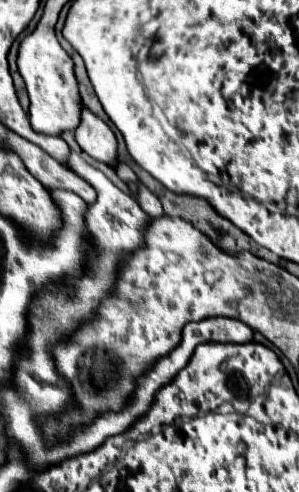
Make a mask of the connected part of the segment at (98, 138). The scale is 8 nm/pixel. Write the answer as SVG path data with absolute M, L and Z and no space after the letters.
M82 105L82 119L74 131L78 145L102 163L116 161L116 137L112 129L96 117L86 105Z

